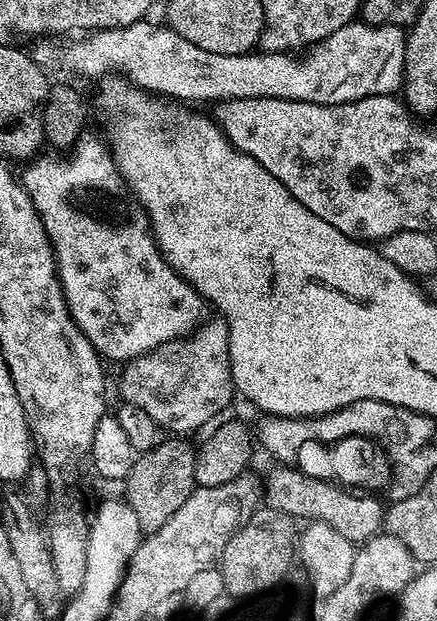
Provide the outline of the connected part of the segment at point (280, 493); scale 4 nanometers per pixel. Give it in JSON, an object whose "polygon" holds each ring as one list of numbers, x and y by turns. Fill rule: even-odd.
{"polygon":[[279,464,270,470,265,480,263,496,268,507,283,512,292,518,322,521,333,527,339,535,352,544,363,544,378,535,385,522,383,508,377,502,358,502,354,493,330,481,306,478,293,466]]}

